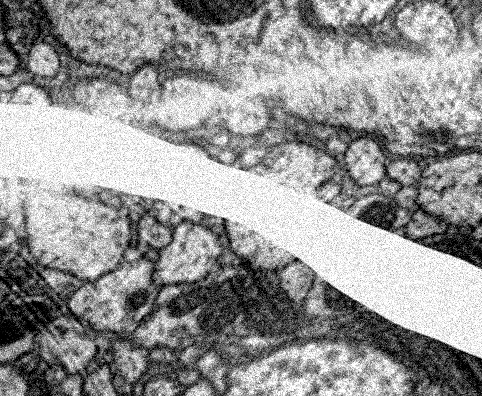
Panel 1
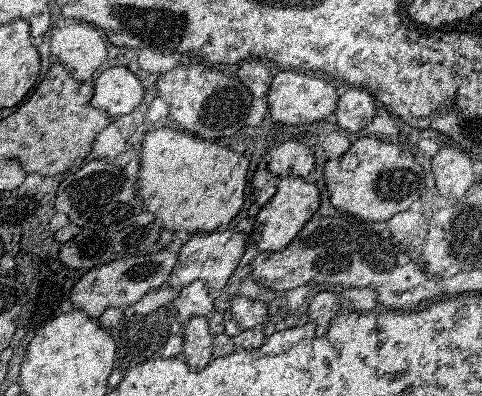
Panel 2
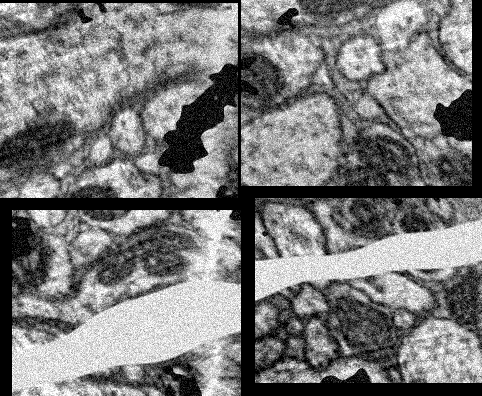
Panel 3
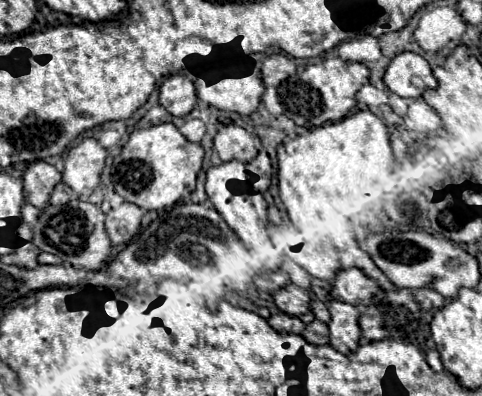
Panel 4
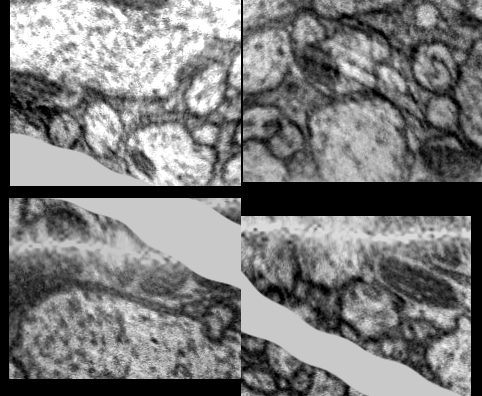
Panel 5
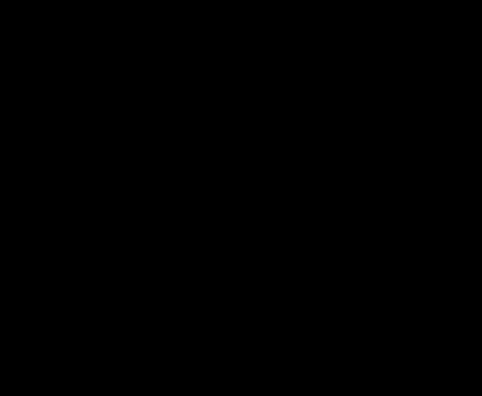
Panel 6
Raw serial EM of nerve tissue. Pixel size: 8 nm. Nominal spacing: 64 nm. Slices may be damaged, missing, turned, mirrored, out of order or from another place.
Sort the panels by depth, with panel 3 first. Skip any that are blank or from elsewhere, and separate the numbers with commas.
3, 2, 4, 5, 1

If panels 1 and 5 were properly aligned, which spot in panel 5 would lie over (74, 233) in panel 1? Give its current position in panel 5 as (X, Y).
(364, 147)

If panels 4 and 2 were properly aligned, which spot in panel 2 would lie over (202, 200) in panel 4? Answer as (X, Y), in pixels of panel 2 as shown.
(323, 214)

